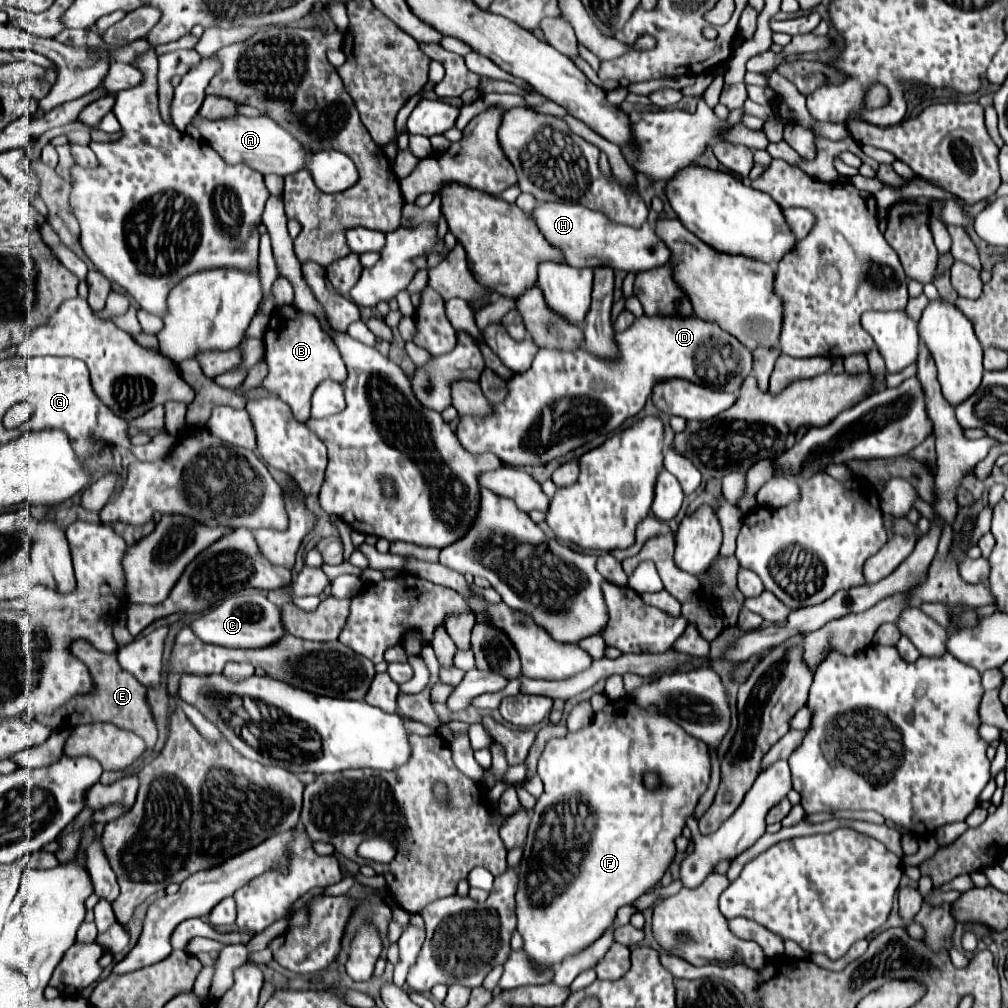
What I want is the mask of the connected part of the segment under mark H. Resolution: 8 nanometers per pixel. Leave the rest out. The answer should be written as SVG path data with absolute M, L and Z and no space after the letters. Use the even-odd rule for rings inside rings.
M551 201L537 205L531 211L531 217L537 229L543 233L543 237L555 249L561 249L565 263L573 267L609 265L613 269L625 269L625 271L647 271L665 265L669 259L669 249L653 233L653 227L649 223L645 223L641 229L633 229L627 225L611 223L603 213L585 209L583 205L567 205Z

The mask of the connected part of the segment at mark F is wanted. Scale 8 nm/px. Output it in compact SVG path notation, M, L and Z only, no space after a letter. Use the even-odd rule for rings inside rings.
M621 697L621 699L609 701L601 711L597 711L593 721L587 727L583 727L575 733L567 733L565 737L549 739L541 757L539 757L537 773L543 781L543 795L537 799L533 813L531 813L531 825L529 825L529 837L525 841L525 853L523 853L523 859L517 867L517 875L519 875L517 931L521 933L521 937L525 941L525 953L531 957L531 961L537 965L537 969L553 969L563 961L565 955L577 953L577 951L589 947L595 939L599 939L613 925L615 913L619 907L629 905L639 895L643 895L651 887L655 887L655 883L659 883L659 879L663 877L663 873L667 871L667 867L671 865L671 861L675 857L675 839L681 835L681 831L687 823L687 817L693 815L699 797L705 793L705 789L709 785L711 757L709 757L707 743L703 743L701 739L689 737L689 733L685 733L667 715L661 715L661 711L655 705L641 707L631 697ZM645 773L655 773L659 777L657 789L645 787L645 783L643 783ZM569 793L585 793L585 801L581 797L573 797L573 799L565 801L565 797L569 797ZM589 809L593 809L593 813L597 813L597 829L595 829L595 817L589 815Z

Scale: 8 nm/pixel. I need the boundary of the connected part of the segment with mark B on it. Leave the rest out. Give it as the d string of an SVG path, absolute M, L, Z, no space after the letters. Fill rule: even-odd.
M291 305L279 307L273 311L269 327L265 331L265 359L269 363L269 375L263 381L263 387L269 389L269 393L277 395L281 401L285 401L297 421L309 419L311 411L311 395L315 387L325 381L333 379L343 383L345 381L345 363L341 361L341 355L337 353L337 347L333 339L323 331L321 323L307 313L299 313Z

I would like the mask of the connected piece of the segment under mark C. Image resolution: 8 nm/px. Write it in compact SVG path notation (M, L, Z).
M233 595L211 607L197 621L193 621L191 629L205 643L213 643L221 647L235 647L235 649L269 647L287 635L287 629L281 619L281 609L273 605L265 595L247 595L247 597Z

